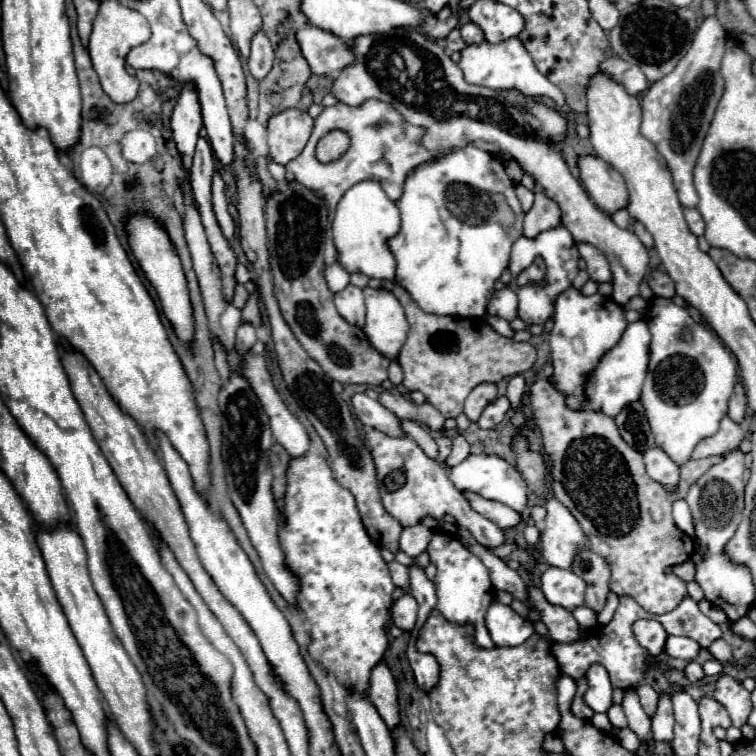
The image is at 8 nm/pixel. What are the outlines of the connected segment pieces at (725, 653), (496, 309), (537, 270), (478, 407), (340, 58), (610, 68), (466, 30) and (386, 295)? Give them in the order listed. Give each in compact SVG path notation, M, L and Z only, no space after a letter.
M722 638L714 640L714 642L708 646L708 652L710 652L716 660L720 660L720 662L730 662L730 664L732 664L732 666L736 666L736 668L742 668L742 664L738 664L738 662L734 660L730 646L728 646Z
M506 286L498 292L494 292L492 300L488 302L488 314L500 316L500 318L512 322L516 318L516 294L514 294L514 290Z
M538 258L530 268L526 268L520 276L518 276L518 284L524 286L524 284L530 284L530 282L536 282L536 284L544 284L544 262Z
M488 382L478 384L478 386L470 392L470 396L466 398L466 402L464 402L464 414L466 414L472 422L476 422L476 420L480 418L482 410L484 410L490 402L494 402L496 398L498 398L498 388L496 388L496 384L488 384Z
M306 26L296 38L300 40L300 48L312 72L318 76L336 76L342 72L342 68L356 62L352 44L344 44L344 40L322 28Z
M618 56L602 60L600 70L610 74L616 82L620 82L632 96L638 96L640 92L644 92L650 86L650 82L646 80L644 72L638 66L626 62L626 60L620 60Z
M474 22L464 24L460 28L460 32L462 32L462 38L464 38L466 44L480 44L480 42L484 42L484 32Z
M364 288L366 296L366 324L364 334L370 344L388 360L396 360L400 348L408 336L408 320L404 316L402 304L394 298L390 290Z

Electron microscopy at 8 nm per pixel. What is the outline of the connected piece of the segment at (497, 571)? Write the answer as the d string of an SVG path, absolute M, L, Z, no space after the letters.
M460 528L460 530L458 530L458 540L460 540L474 556L478 556L478 558L484 562L484 566L486 566L488 572L490 572L490 582L492 582L494 590L506 590L506 592L510 592L514 598L520 598L520 600L524 600L524 602L530 606L528 594L526 594L526 582L522 580L520 572L510 570L510 568L506 566L506 562L500 560L490 548L478 544L478 542L474 540L474 536L472 536L466 528Z

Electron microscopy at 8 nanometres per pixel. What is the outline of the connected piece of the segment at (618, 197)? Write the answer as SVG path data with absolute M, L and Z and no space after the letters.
M582 156L578 168L588 194L602 212L614 214L628 206L628 190L620 172L596 156Z

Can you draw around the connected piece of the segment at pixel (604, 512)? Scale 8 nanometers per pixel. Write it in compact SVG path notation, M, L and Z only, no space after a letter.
M544 378L536 380L530 388L530 402L534 410L534 418L538 428L542 430L542 440L544 448L552 458L552 490L554 496L574 514L574 518L580 522L586 538L592 542L590 548L600 554L610 570L610 590L618 596L632 596L646 612L658 616L674 610L686 592L686 582L680 580L678 576L668 576L664 568L670 568L674 564L686 562L692 552L694 552L694 540L684 534L682 530L676 528L672 520L672 502L676 498L684 498L688 488L714 464L718 464L722 458L720 456L710 456L702 460L690 460L680 468L680 488L676 496L668 496L660 484L648 478L642 462L642 454L624 444L622 436L618 434L618 428L614 424L614 418L604 416L602 412L596 410L576 410L572 412L564 404L564 396Z

